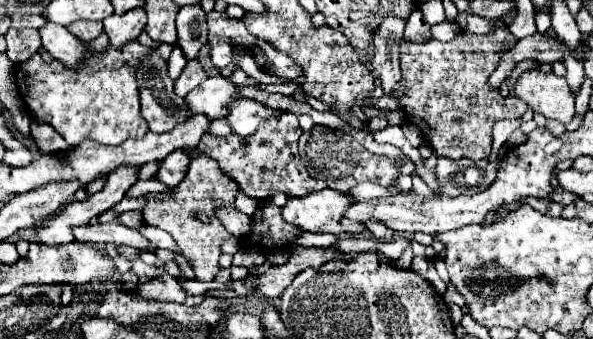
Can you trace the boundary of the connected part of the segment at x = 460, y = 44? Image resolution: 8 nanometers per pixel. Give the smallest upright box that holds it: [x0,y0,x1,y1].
[392,20,526,160]

